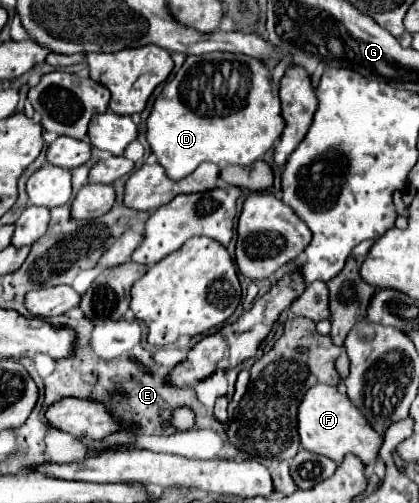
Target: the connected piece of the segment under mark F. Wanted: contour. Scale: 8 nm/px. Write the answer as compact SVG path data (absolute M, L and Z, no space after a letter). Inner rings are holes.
M314 385L304 395L304 401L298 407L298 435L304 449L320 453L336 463L340 463L346 453L352 453L360 457L364 465L370 465L378 459L378 451L384 443L384 435L376 433L376 429L364 421L364 415L352 405L350 397L338 393L338 389L330 385Z

